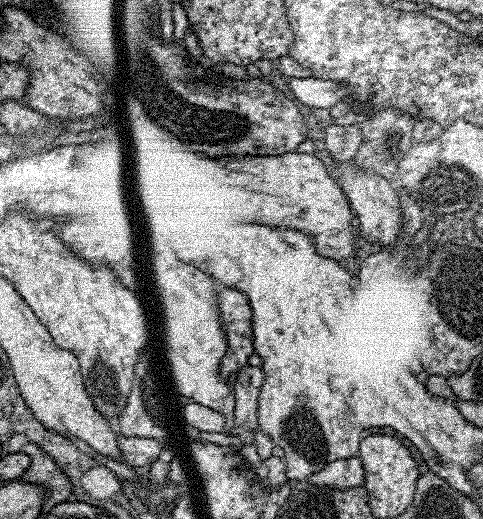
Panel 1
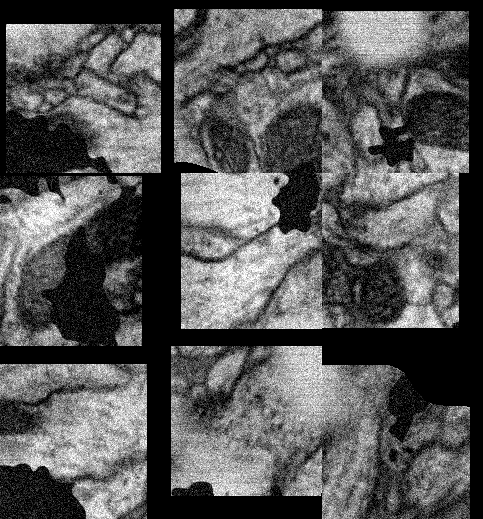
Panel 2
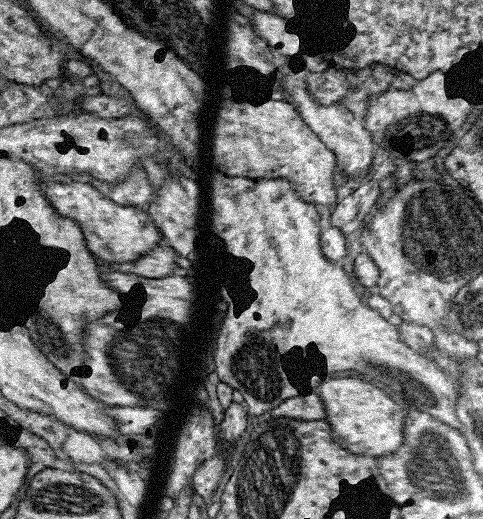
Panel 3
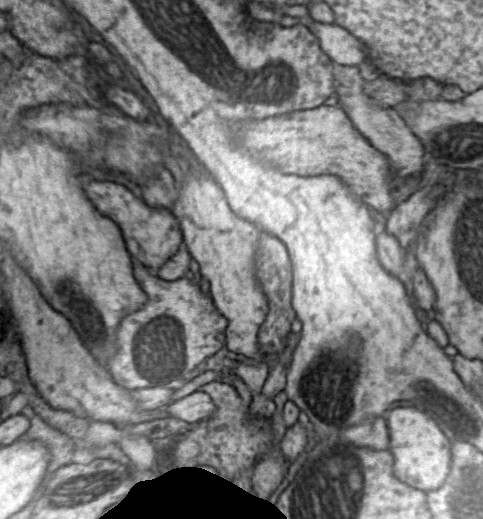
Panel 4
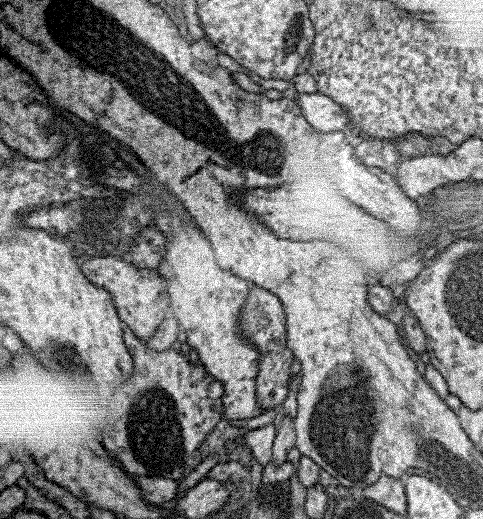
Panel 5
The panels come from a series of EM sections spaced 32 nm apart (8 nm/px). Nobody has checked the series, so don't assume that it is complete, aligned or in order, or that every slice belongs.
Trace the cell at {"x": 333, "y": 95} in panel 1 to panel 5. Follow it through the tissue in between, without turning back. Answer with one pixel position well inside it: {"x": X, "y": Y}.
{"x": 326, "y": 116}

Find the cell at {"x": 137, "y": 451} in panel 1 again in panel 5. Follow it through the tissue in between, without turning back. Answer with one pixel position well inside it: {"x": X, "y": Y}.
{"x": 158, "y": 490}

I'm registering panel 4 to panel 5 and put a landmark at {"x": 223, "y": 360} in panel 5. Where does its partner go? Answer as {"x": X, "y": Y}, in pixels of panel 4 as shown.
{"x": 232, "y": 299}

